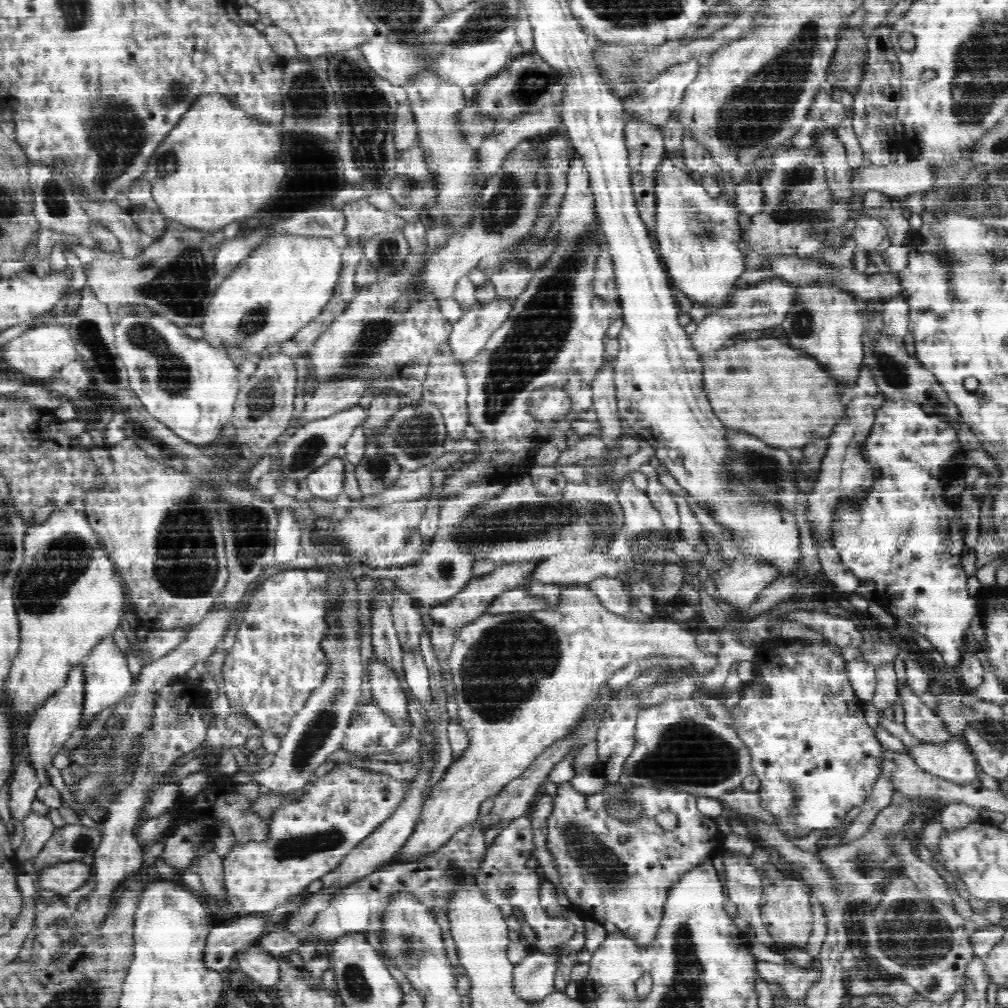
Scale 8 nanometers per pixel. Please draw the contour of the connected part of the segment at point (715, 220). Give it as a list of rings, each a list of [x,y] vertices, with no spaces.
[[[668,152],[663,156],[656,172],[654,172],[653,192],[656,193],[656,226],[655,236],[659,243],[661,261],[664,262],[668,276],[672,279],[675,291],[680,290],[688,296],[692,304],[708,306],[707,315],[714,314],[732,296],[734,284],[744,274],[744,264],[739,248],[741,240],[738,216],[740,210],[732,201],[732,196],[721,188],[718,197],[712,198],[694,175],[686,176],[672,163]]]

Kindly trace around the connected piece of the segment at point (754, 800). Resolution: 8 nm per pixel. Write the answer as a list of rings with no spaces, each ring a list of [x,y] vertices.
[[[738,788],[724,793],[718,800],[733,812],[750,814],[750,816],[756,817],[756,819],[760,819],[768,823],[768,825],[774,825],[777,828],[774,817],[769,812],[761,809],[760,797],[756,791],[748,792],[744,791],[743,788]]]

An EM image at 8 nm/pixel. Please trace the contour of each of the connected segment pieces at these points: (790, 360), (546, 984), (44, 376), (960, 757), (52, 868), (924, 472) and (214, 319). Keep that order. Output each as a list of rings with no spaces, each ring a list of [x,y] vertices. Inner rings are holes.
[[[760,338],[748,340],[730,348],[717,349],[714,354],[704,356],[704,390],[710,398],[710,404],[716,416],[724,422],[728,429],[744,430],[748,434],[758,436],[770,446],[776,448],[800,448],[816,438],[826,438],[832,434],[838,420],[846,416],[846,404],[840,402],[840,394],[836,394],[836,386],[820,374],[820,366],[812,362],[812,358],[804,358],[800,350],[792,350],[788,344],[782,344],[776,338]]]
[[[532,952],[515,964],[512,985],[516,994],[525,1001],[540,1001],[555,990],[557,958],[553,954]]]
[[[44,324],[44,326],[32,327],[28,329],[28,332],[23,332],[20,338],[10,340],[2,348],[2,362],[22,376],[46,381],[62,366],[78,358],[79,354],[76,351],[74,339],[69,334],[68,328],[62,324]]]
[[[950,739],[945,743],[926,743],[921,741],[914,748],[907,748],[908,753],[915,759],[916,764],[922,769],[940,778],[946,778],[961,785],[972,782],[976,779],[976,763],[974,756],[970,753],[966,741],[960,739]]]
[[[81,861],[60,862],[44,867],[35,876],[35,885],[42,892],[68,894],[90,878],[90,866]]]
[[[884,402],[880,406],[880,410],[877,410],[874,418],[874,426],[871,428],[869,435],[866,436],[863,446],[859,446],[861,449],[861,456],[871,466],[873,475],[875,476],[871,489],[862,496],[860,503],[852,503],[850,499],[842,499],[835,510],[835,519],[832,525],[833,528],[833,545],[839,552],[841,562],[845,566],[846,570],[849,570],[854,577],[860,582],[872,582],[876,587],[875,600],[877,604],[883,607],[888,613],[890,613],[896,620],[900,619],[910,624],[910,628],[914,633],[924,636],[932,647],[940,653],[945,661],[946,668],[958,668],[961,662],[961,657],[964,654],[966,648],[966,630],[972,630],[972,619],[976,618],[979,614],[979,604],[976,603],[976,598],[971,598],[968,595],[968,576],[965,574],[964,569],[961,568],[960,556],[962,556],[962,550],[966,549],[964,546],[964,530],[962,530],[962,521],[960,521],[960,508],[958,506],[952,506],[955,503],[947,503],[944,499],[944,488],[950,484],[952,480],[958,480],[958,476],[965,474],[965,467],[952,463],[954,456],[958,452],[962,451],[962,446],[958,442],[958,430],[952,422],[944,422],[944,417],[932,416],[930,410],[922,410],[922,406],[916,402]]]
[[[270,238],[213,291],[202,324],[206,340],[213,348],[226,350],[226,344],[238,344],[250,352],[262,352],[272,342],[290,341],[330,302],[341,268],[340,248],[330,238]]]

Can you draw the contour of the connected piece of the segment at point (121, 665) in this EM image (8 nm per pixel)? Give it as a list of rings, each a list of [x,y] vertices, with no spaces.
[[[113,633],[100,640],[99,644],[82,662],[84,669],[84,713],[81,724],[94,720],[94,717],[105,709],[112,709],[115,704],[126,697],[135,683],[127,665],[127,657],[118,651],[114,645]]]

